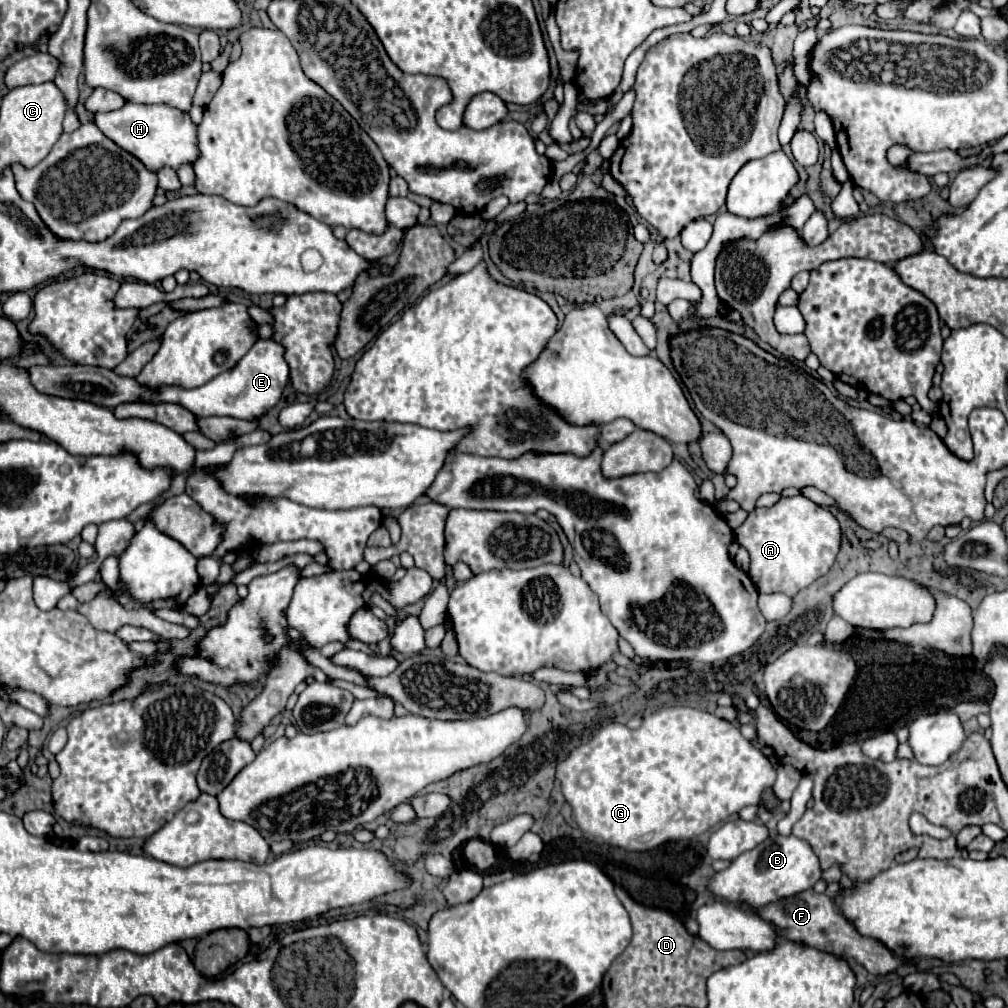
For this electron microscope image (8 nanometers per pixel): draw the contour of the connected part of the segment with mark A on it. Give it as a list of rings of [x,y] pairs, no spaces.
[[[804,496],[782,498],[772,508],[752,510],[734,536],[750,554],[748,576],[760,594],[798,594],[830,570],[840,548],[840,526],[834,514]]]

